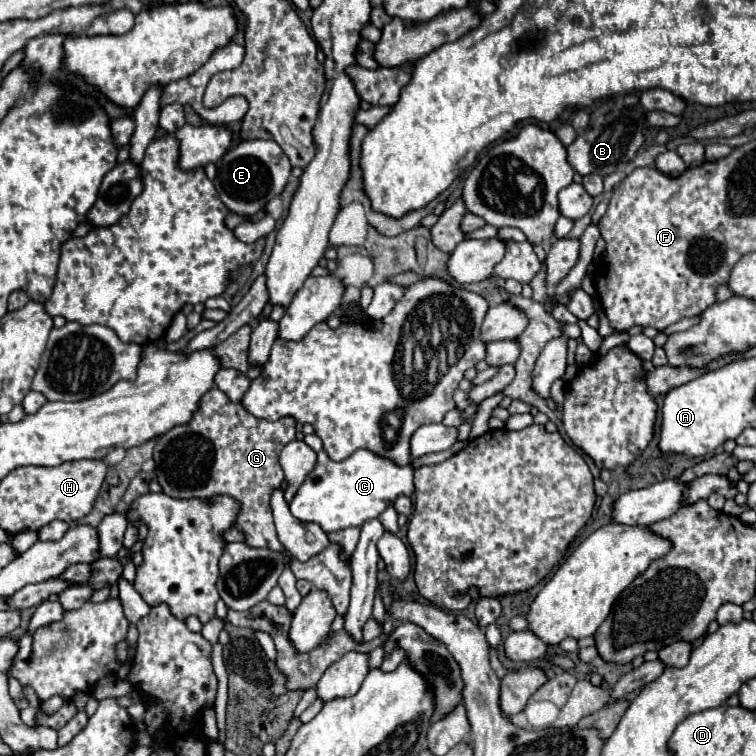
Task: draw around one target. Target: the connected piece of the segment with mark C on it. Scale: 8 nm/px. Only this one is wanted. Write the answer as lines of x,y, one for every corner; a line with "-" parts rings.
324,450
318,452
314,470
306,476
290,502
290,512
302,522
318,524
326,534
350,526
362,526
370,518
378,518
398,496
412,496
412,466
396,466
388,458
380,458
368,450
356,450
344,462
332,462

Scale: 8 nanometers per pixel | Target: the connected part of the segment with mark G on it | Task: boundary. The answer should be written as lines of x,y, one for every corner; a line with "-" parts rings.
210,388
200,398
198,410
190,422
170,428
156,440
156,480
162,486
162,492
172,498
200,498
204,502
210,502
218,494
234,498
240,504
234,528
244,534
244,542
250,548
286,552
276,536
270,496
284,480
278,454
290,440
294,440
294,426
296,422
290,416
276,422
256,418
242,404
234,404
226,394

